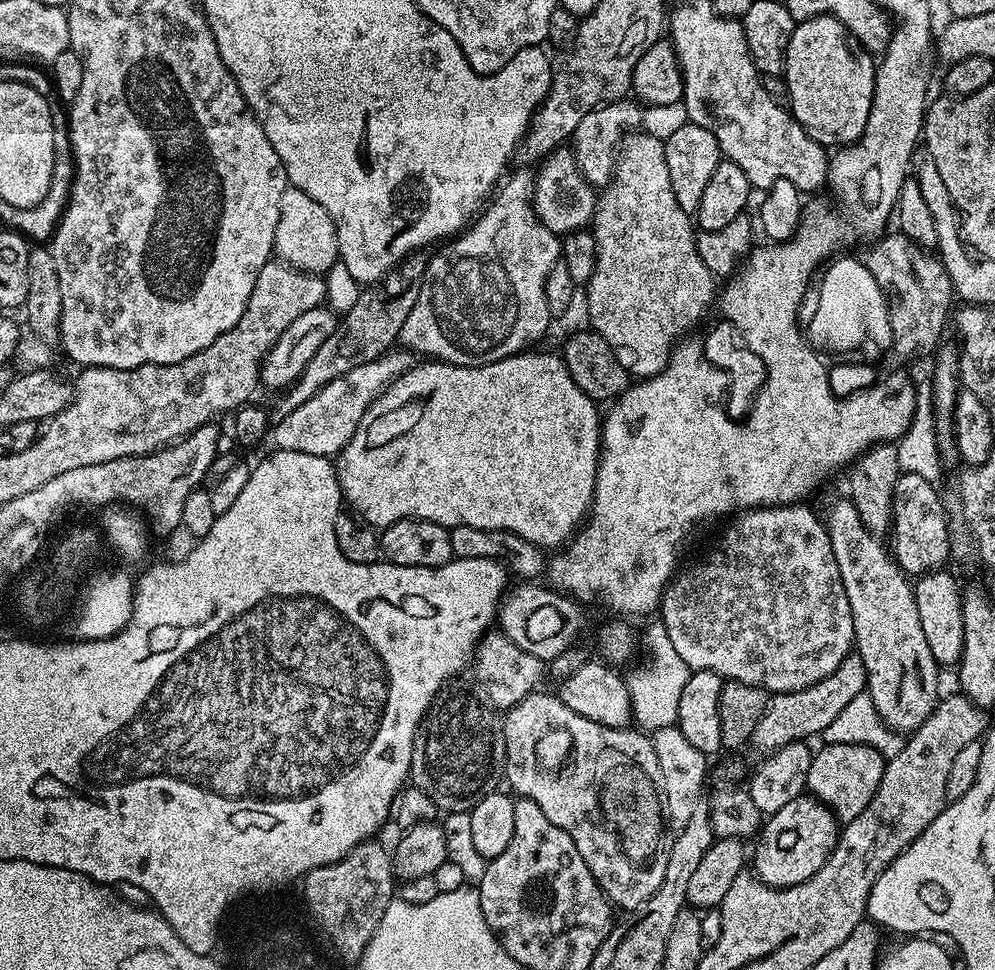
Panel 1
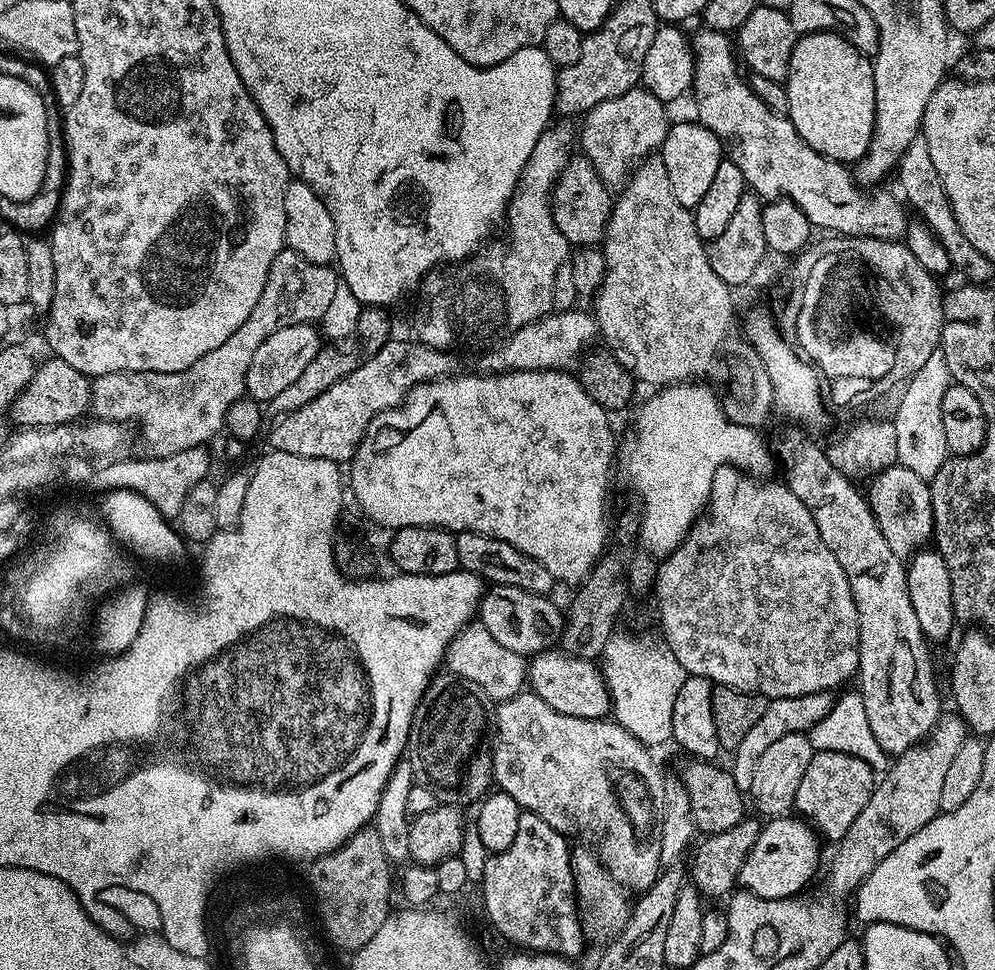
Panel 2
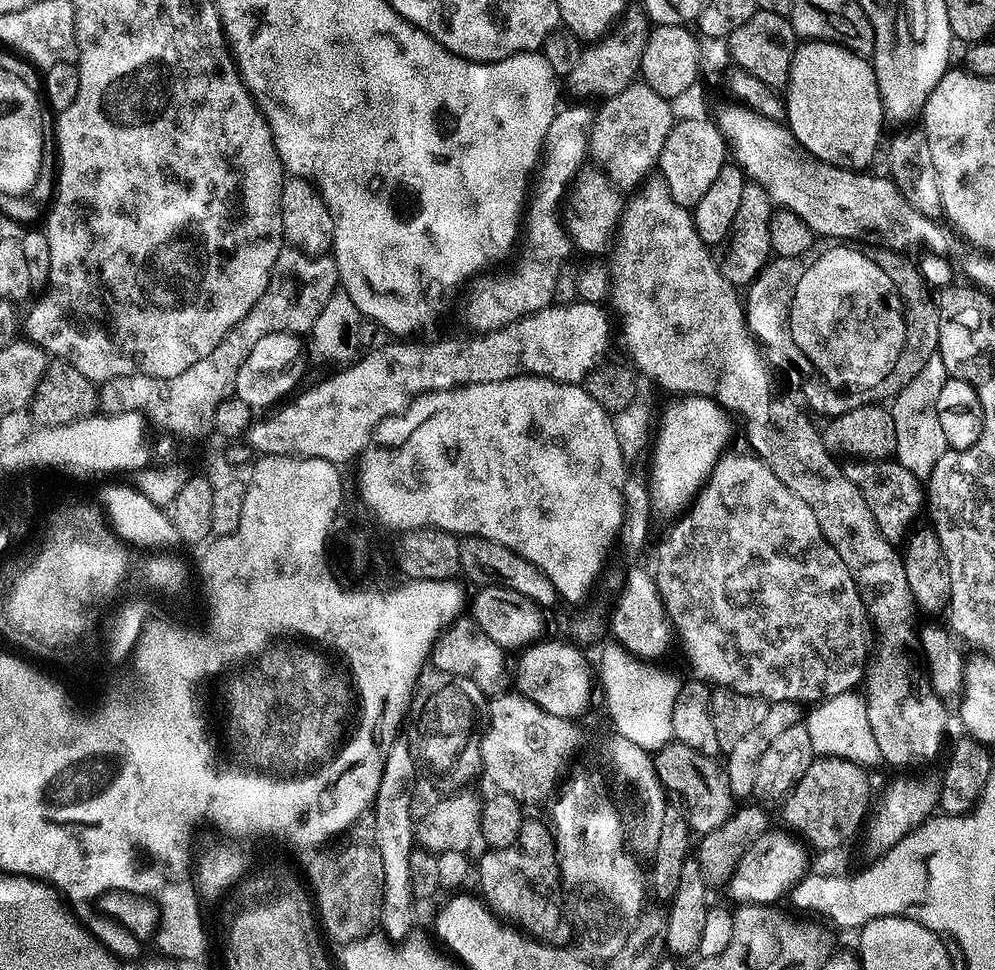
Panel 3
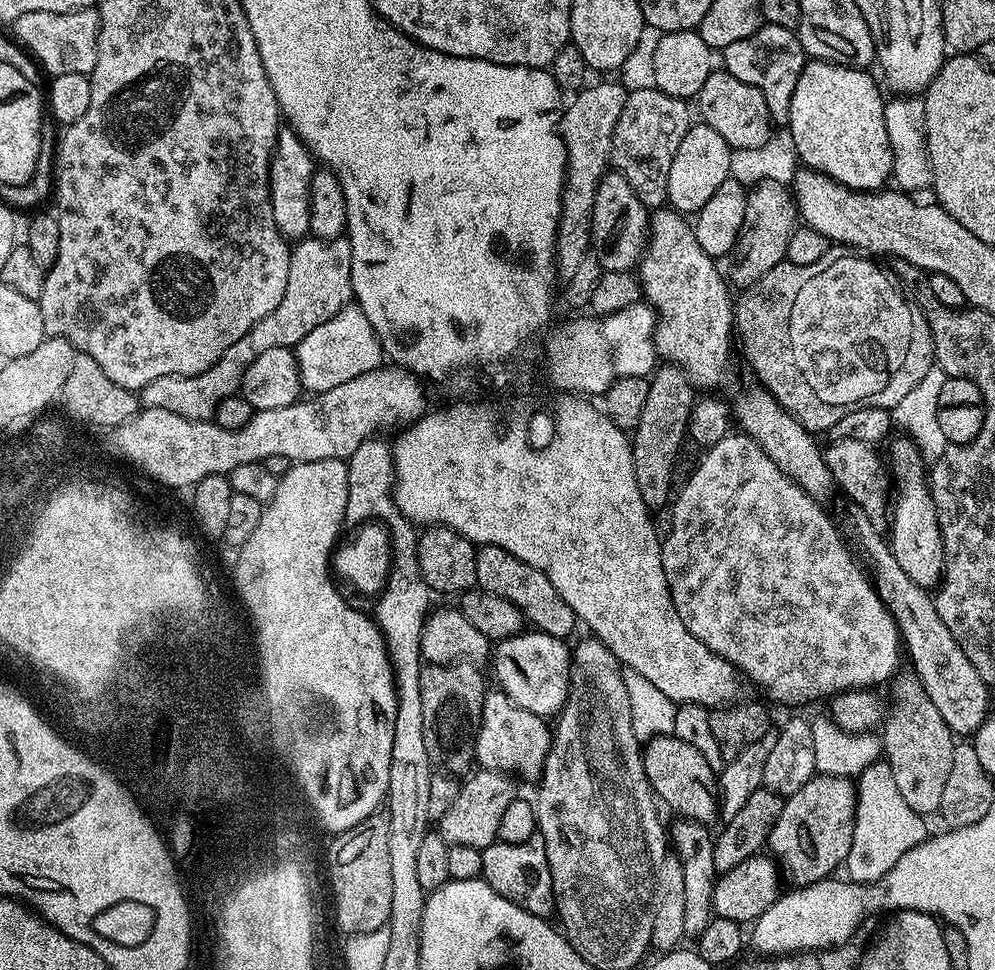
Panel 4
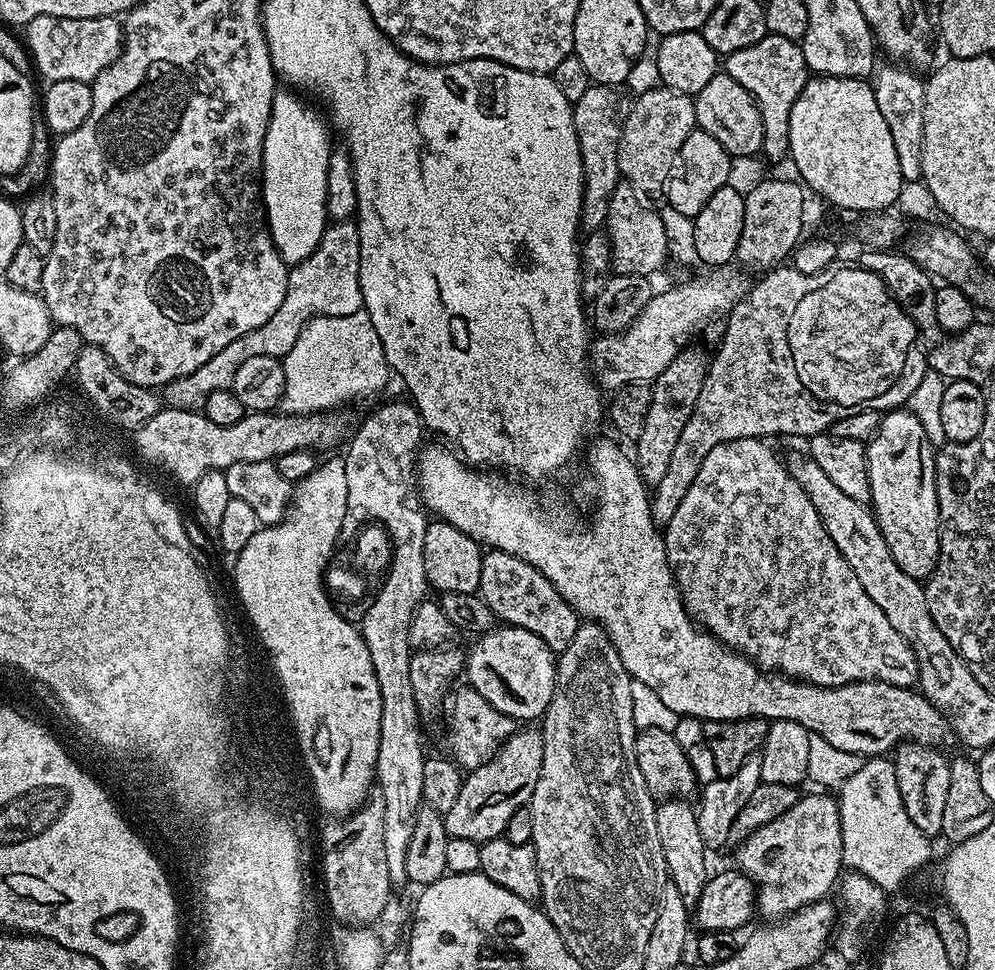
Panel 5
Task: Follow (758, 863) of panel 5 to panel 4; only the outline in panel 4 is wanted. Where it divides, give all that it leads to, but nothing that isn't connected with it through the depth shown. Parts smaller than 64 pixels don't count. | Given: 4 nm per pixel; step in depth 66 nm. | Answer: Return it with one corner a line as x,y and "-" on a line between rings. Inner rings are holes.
813,776
802,790
785,799
782,806
782,814
774,822
774,826
768,834
766,841
770,849
770,855
778,865
783,879
789,880
789,885
804,888
807,884
813,884
819,880
827,880
833,875
835,868
839,869
848,857
850,842
854,832
854,818
856,817
856,786
846,776

